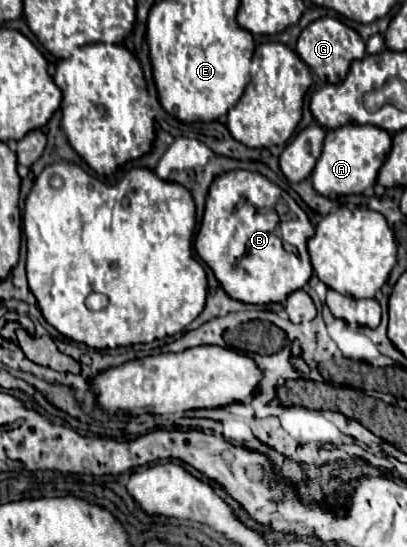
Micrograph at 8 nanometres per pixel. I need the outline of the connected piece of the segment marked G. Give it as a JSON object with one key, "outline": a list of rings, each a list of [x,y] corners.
{"outline":[[[322,17],[314,23],[310,23],[298,37],[298,45],[296,45],[296,53],[300,55],[300,59],[318,75],[320,81],[324,83],[342,83],[348,69],[350,69],[350,63],[356,61],[356,59],[362,59],[366,55],[366,49],[364,49],[364,41],[362,37],[350,29],[348,25],[340,23],[338,19],[332,19],[332,17]]]}

